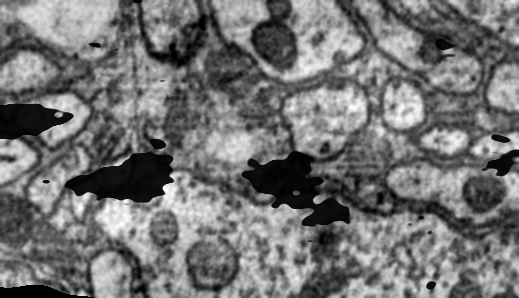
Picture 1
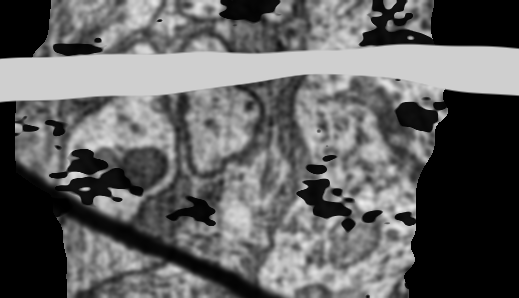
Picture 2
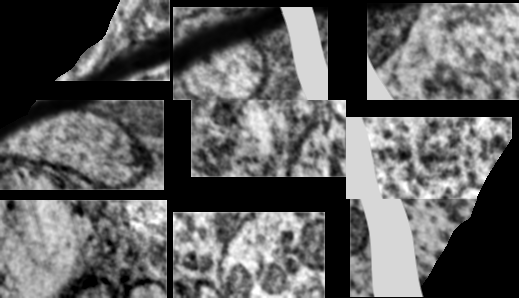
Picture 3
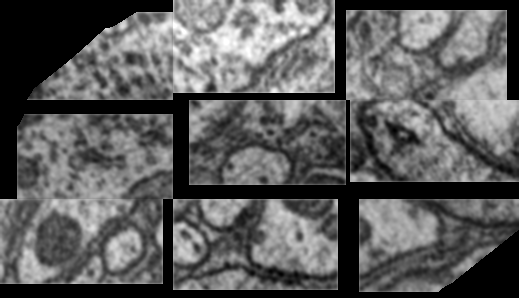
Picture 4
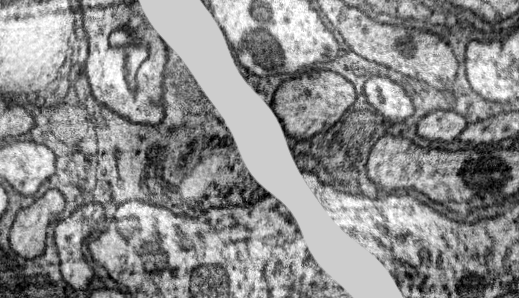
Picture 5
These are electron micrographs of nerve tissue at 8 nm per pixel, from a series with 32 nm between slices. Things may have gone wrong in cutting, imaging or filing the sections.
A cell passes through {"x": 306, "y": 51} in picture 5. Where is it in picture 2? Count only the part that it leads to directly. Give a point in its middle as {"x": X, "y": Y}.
{"x": 126, "y": 147}

